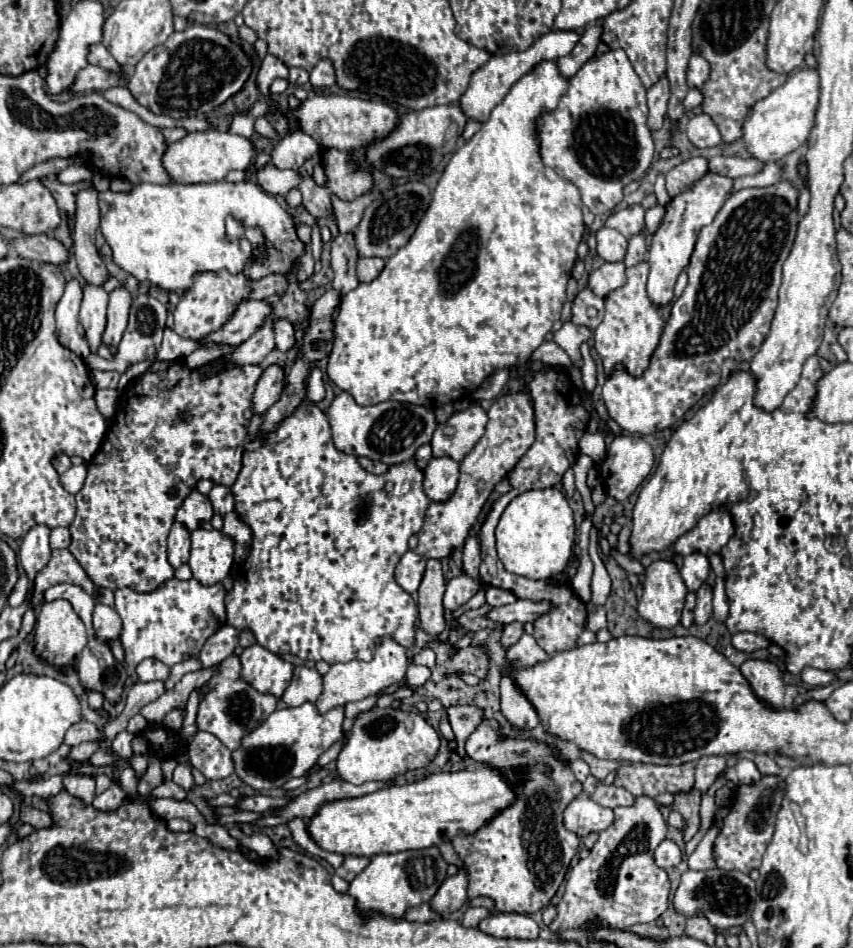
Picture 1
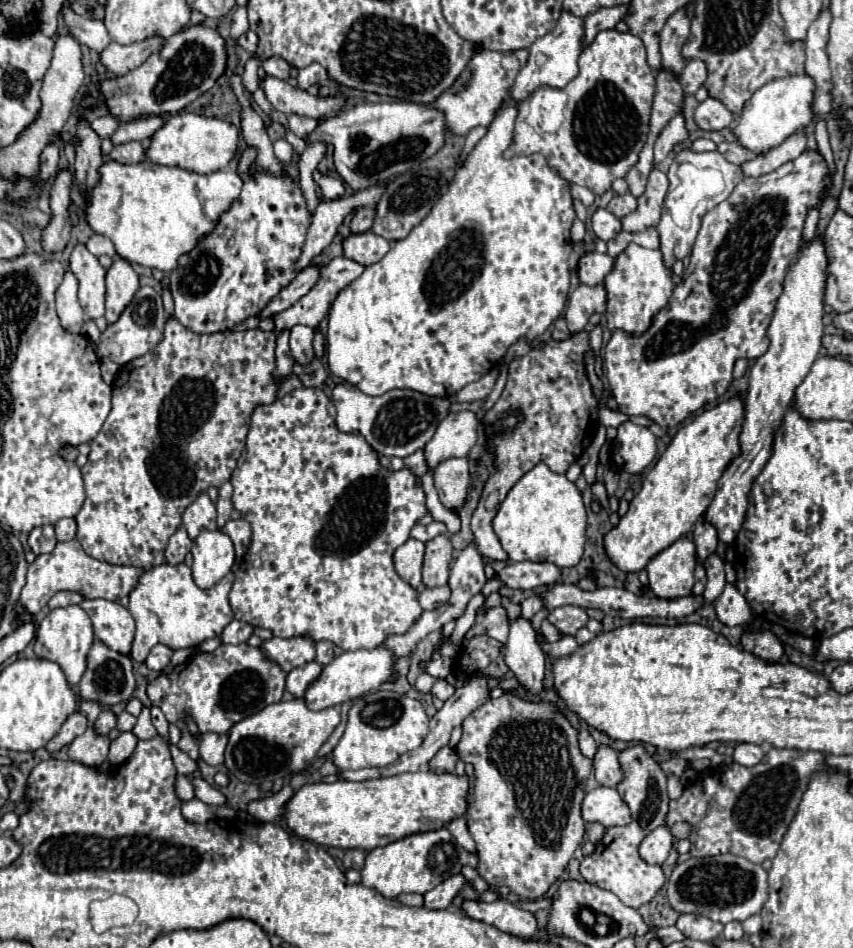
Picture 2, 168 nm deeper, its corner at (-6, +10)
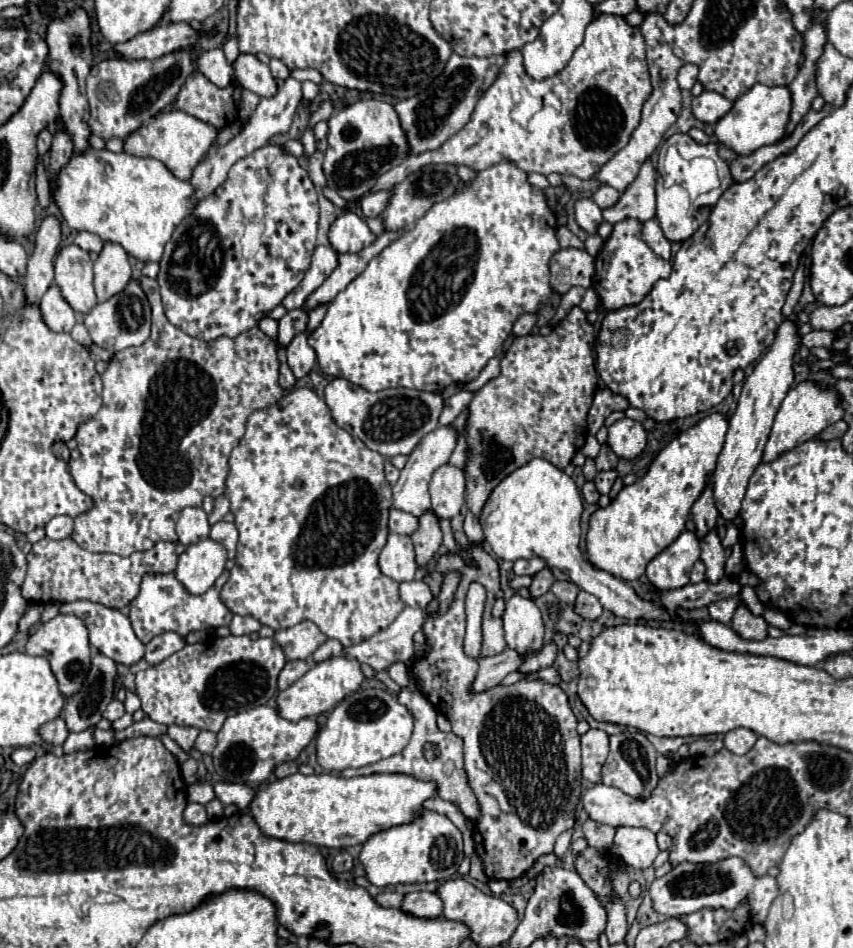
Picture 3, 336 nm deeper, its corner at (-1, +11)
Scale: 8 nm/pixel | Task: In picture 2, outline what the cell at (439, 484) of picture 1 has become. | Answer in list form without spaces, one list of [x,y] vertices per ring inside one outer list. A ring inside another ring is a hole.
[[[447,459],[443,461],[435,473],[435,489],[439,493],[439,501],[447,509],[461,509],[465,505],[469,493],[469,463],[467,459]]]

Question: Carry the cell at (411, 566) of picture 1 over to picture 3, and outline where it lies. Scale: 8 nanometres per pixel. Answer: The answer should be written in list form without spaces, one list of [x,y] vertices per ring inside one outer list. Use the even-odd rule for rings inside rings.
[[[390,534],[384,550],[380,552],[380,570],[390,576],[392,580],[410,582],[416,574],[416,560],[414,560],[414,544],[410,536]]]

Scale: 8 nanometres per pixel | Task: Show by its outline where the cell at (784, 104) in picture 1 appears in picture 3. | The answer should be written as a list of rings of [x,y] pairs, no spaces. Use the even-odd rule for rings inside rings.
[[[754,84],[746,94],[742,94],[732,110],[716,122],[714,134],[720,144],[732,148],[736,154],[752,154],[754,150],[774,144],[786,136],[786,126],[790,122],[792,96],[788,86],[764,86]]]

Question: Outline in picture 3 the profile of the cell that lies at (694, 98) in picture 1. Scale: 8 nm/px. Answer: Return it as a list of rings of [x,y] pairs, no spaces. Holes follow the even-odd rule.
[[[646,160],[636,176],[636,180],[628,186],[614,208],[604,210],[604,220],[610,224],[618,224],[626,218],[634,218],[638,222],[646,222],[656,216],[656,170],[650,160]]]

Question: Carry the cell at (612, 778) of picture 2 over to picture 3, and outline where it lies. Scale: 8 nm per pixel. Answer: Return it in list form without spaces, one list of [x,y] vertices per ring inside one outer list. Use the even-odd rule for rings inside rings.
[[[588,730],[582,736],[582,776],[590,782],[602,780],[602,766],[608,758],[610,742],[602,730]]]

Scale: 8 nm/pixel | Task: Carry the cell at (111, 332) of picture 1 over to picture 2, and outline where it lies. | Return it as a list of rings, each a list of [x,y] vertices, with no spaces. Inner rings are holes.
[[[115,257],[113,265],[107,269],[105,277],[105,319],[109,323],[115,323],[121,315],[121,311],[127,307],[127,303],[133,299],[133,295],[139,289],[139,277],[133,271],[131,263]]]

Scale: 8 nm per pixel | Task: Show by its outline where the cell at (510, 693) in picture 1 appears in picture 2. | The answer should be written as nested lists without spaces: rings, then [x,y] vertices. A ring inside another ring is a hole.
[[[529,619],[511,621],[509,639],[505,643],[505,661],[523,687],[531,693],[543,689],[545,653],[537,641],[537,629]]]

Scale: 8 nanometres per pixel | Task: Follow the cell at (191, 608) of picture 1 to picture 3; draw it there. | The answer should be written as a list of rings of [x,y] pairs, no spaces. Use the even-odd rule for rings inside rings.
[[[224,570],[224,574],[214,582],[214,586],[208,592],[194,596],[184,588],[182,582],[176,580],[174,572],[144,574],[142,584],[140,584],[140,594],[130,602],[130,622],[138,640],[142,644],[148,644],[154,636],[164,634],[164,632],[176,632],[180,636],[186,636],[194,630],[228,626],[232,620],[232,612],[220,600],[220,590],[226,584],[226,580],[228,580],[228,570]]]

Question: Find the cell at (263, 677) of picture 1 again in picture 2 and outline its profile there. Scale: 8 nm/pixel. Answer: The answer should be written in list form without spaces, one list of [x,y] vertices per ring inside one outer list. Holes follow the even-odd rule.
[[[311,635],[289,637],[289,639],[273,637],[271,641],[265,641],[261,649],[269,659],[277,661],[281,669],[287,673],[315,659],[315,641],[311,639]]]

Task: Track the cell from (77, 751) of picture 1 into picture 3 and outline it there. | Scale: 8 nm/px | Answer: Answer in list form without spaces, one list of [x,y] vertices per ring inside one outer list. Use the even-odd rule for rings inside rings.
[[[112,700],[112,702],[108,704],[108,708],[104,710],[104,714],[102,714],[102,718],[110,720],[110,722],[114,722],[114,720],[120,718],[120,716],[124,716],[124,704],[122,704],[120,700]]]

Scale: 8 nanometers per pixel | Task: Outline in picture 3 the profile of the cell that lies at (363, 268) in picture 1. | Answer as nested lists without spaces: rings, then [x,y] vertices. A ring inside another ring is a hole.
[[[344,212],[332,222],[328,238],[332,248],[342,254],[342,252],[360,252],[362,248],[370,246],[376,240],[376,234],[372,234],[372,230],[358,214]]]

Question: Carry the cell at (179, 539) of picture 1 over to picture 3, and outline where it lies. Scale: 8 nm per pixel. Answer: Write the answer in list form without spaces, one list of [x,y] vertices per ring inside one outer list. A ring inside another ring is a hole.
[[[44,538],[28,552],[28,572],[22,584],[22,596],[28,602],[74,602],[90,600],[110,608],[122,608],[138,596],[144,574],[174,572],[178,564],[176,542],[158,542],[146,552],[135,552],[128,557],[116,554],[94,554],[80,548],[72,538],[50,540]]]

